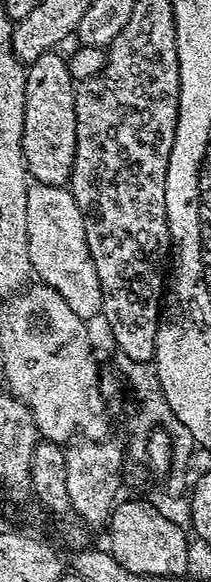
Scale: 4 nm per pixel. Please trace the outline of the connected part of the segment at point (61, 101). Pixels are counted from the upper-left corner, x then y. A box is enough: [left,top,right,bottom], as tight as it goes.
[22,52,76,186]

